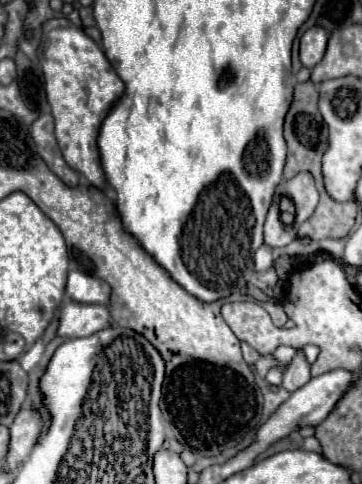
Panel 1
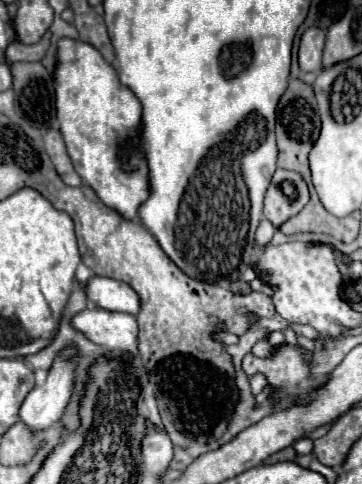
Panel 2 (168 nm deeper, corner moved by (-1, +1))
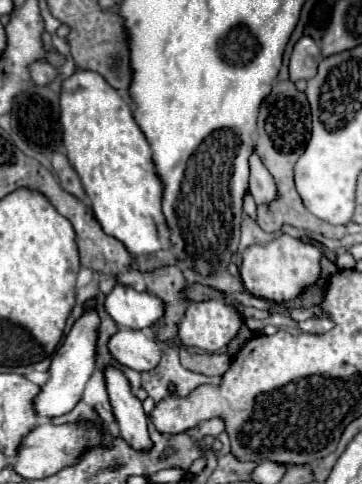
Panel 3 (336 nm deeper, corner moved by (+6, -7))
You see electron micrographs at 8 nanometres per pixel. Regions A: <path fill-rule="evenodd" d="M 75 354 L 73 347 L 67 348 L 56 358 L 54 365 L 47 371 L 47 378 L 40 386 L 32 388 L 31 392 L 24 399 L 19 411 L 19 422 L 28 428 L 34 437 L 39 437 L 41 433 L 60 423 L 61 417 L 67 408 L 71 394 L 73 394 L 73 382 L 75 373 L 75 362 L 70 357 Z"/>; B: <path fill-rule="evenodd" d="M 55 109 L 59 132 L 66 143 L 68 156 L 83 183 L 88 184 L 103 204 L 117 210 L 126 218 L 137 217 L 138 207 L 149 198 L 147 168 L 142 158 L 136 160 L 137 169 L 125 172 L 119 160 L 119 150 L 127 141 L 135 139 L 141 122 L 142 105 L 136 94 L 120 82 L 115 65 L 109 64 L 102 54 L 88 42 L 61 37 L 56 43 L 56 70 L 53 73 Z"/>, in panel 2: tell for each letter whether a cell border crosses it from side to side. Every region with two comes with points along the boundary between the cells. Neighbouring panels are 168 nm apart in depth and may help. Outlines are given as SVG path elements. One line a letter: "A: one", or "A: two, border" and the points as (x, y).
A: one
B: one

